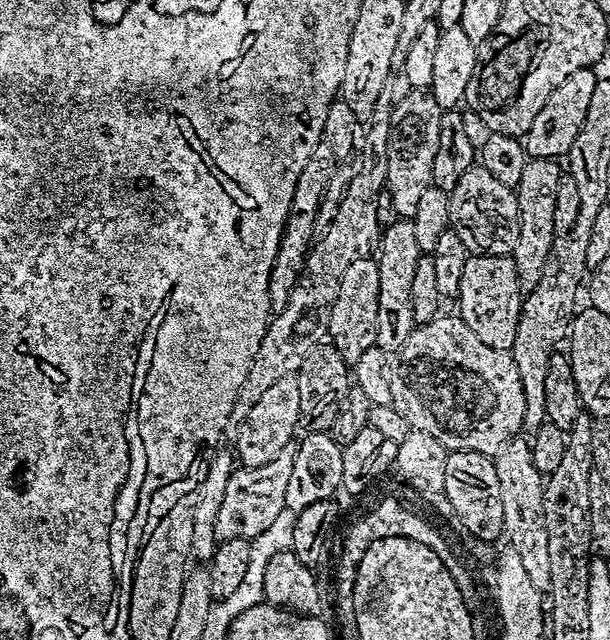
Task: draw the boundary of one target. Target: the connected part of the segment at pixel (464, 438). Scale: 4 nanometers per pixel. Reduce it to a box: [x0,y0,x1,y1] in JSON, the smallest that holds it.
[390,316,526,456]

